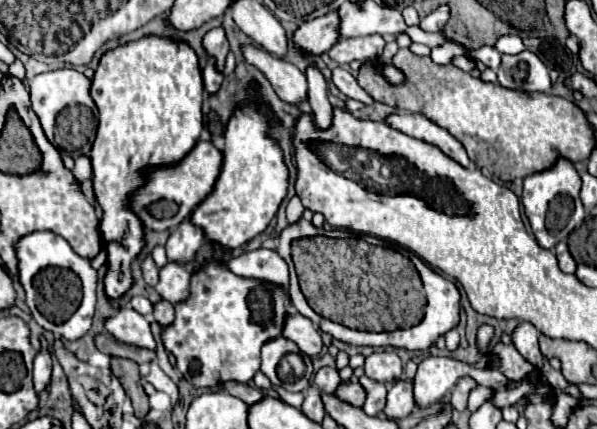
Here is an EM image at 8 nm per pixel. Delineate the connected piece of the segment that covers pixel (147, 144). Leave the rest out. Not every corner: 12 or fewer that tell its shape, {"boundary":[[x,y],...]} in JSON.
{"boundary":[[143,36],[93,76],[105,292],[143,248],[129,196],[203,130],[195,50]]}

